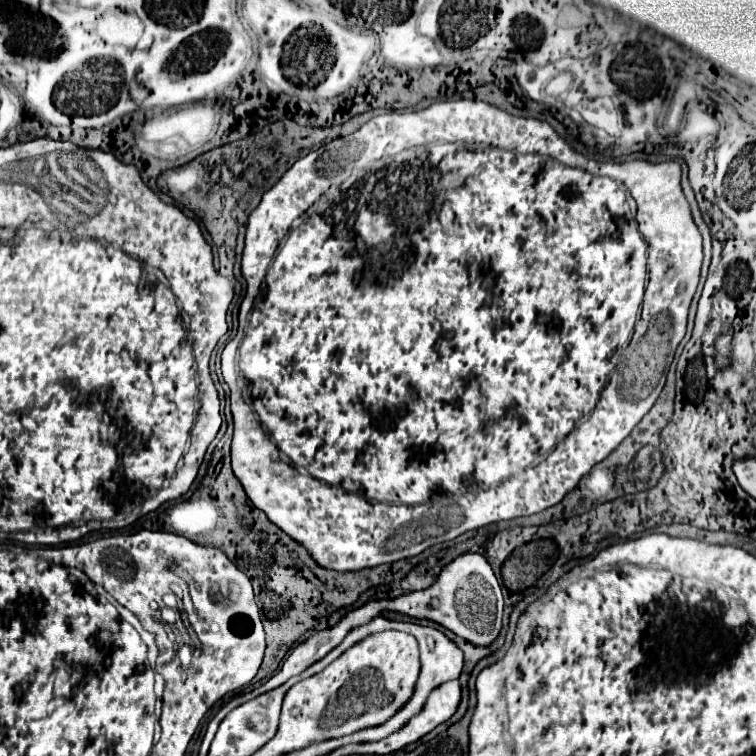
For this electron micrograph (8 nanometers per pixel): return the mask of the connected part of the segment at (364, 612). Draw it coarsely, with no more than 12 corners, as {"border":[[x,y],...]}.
{"border":[[463,554],[433,586],[371,600],[295,646],[267,692],[301,674],[377,614],[431,620],[477,648],[503,620],[501,584]]}

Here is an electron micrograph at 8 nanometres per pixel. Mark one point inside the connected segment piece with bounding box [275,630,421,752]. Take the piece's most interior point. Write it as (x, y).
(366, 686)

